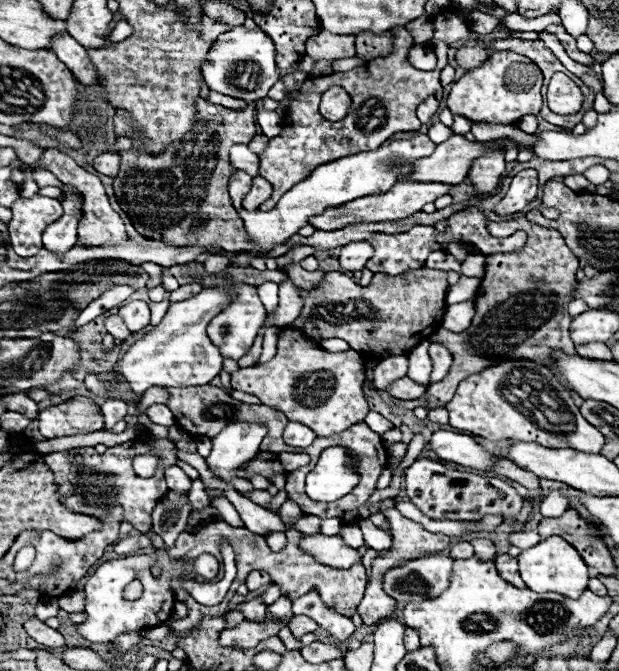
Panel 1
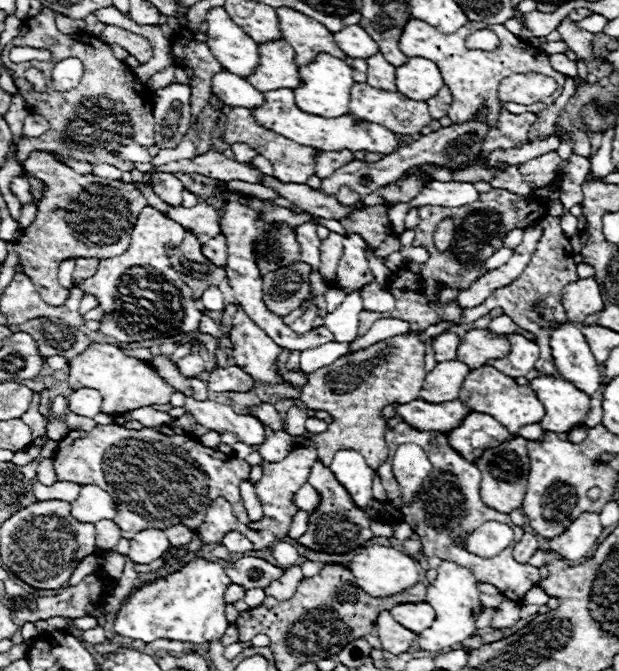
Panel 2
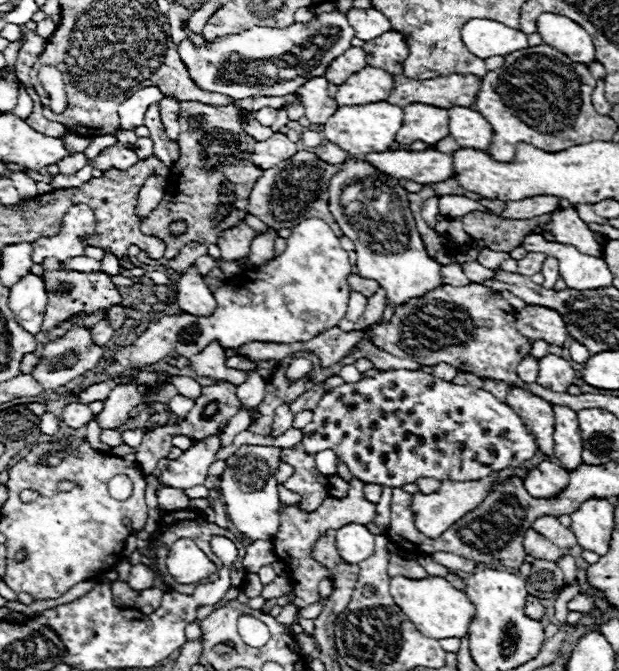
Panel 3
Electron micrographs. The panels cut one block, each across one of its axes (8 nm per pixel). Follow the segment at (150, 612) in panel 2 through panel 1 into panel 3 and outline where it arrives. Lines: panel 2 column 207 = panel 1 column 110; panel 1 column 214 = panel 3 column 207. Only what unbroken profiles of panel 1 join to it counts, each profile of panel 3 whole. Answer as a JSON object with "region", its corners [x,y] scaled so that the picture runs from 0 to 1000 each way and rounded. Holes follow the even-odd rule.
{"region":[[[304,802],[281,808],[273,815],[268,846],[291,870],[320,869],[349,852],[349,844],[333,832],[333,826]]]}

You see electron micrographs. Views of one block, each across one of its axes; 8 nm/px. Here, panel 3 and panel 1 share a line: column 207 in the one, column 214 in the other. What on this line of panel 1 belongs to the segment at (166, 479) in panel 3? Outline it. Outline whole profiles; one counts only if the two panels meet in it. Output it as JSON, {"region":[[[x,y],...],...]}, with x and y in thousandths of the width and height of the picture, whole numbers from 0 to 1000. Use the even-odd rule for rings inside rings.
{"region":[[[368,632],[352,650],[342,653],[342,674],[333,683],[336,700],[359,718],[388,730],[394,715],[378,703],[420,674],[426,644],[430,638],[417,632]]]}

